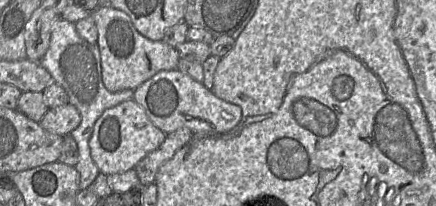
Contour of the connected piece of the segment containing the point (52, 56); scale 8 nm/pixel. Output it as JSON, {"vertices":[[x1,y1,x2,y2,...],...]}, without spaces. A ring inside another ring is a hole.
{"vertices":[[62,17,56,19,52,24,50,45,40,64,63,87,68,95,69,103,74,105,81,115,79,126,70,135,78,146,79,161,75,169,80,174,79,188,84,190,94,182,100,173,91,157,89,146,94,124,106,109,115,107,123,101,133,99,134,90,110,92,106,89,102,81,99,47,97,44,90,44,81,38,76,31,75,23,64,20]]}

